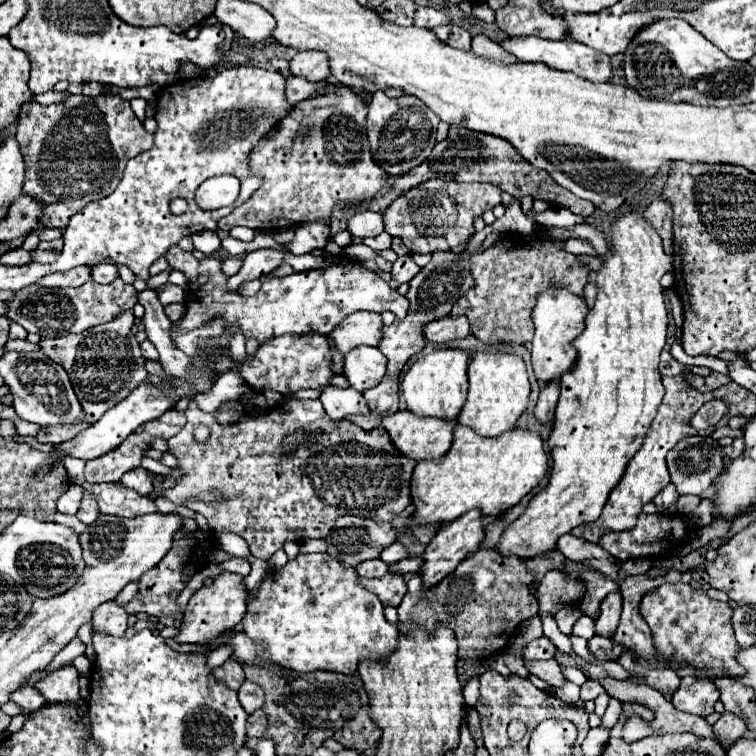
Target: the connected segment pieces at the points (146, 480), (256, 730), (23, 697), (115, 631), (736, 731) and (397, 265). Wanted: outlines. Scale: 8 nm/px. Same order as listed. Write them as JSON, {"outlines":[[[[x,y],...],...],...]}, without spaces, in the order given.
{"outlines":[[[[137,468],[137,470],[129,470],[129,472],[125,472],[125,476],[121,478],[121,484],[125,484],[127,488],[133,488],[135,492],[141,492],[143,496],[147,496],[149,492],[153,492],[151,476],[149,476],[149,472],[143,470],[143,468]]],[[[255,710],[253,714],[249,714],[247,724],[249,724],[247,726],[247,736],[253,738],[253,736],[263,736],[269,722],[267,722],[267,716],[265,716],[263,710]]],[[[23,686],[19,688],[17,692],[13,692],[13,696],[9,696],[11,702],[15,702],[25,714],[31,714],[35,712],[35,708],[41,708],[43,706],[43,696],[31,688],[31,686]]],[[[109,600],[105,604],[101,604],[95,612],[93,612],[93,628],[113,634],[113,636],[123,636],[127,630],[127,620],[129,614],[125,612],[125,606],[117,604],[115,600]]],[[[723,712],[721,718],[713,724],[713,730],[717,732],[719,738],[723,740],[737,740],[743,736],[743,732],[747,730],[745,720],[741,720],[737,714],[733,712]]],[[[407,254],[407,256],[399,256],[395,262],[393,262],[393,270],[391,270],[391,276],[397,284],[403,284],[403,282],[409,282],[421,268],[413,262],[413,258]]]]}

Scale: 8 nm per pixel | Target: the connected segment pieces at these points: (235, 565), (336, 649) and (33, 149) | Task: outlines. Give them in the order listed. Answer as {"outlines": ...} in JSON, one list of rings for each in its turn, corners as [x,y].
{"outlines":[[[[231,558],[231,560],[225,560],[219,564],[223,570],[229,570],[229,572],[237,572],[237,574],[243,574],[247,576],[249,570],[251,570],[251,564],[247,558]]],[[[323,552],[323,554],[299,554],[297,558],[289,560],[283,568],[269,572],[267,578],[259,584],[259,590],[249,596],[247,614],[245,614],[245,618],[241,620],[241,624],[243,624],[243,632],[245,632],[249,638],[253,638],[253,640],[259,638],[259,640],[263,640],[263,642],[267,644],[267,656],[269,656],[273,662],[277,662],[277,664],[281,664],[281,666],[287,666],[287,668],[293,668],[293,670],[297,670],[297,672],[329,670],[329,672],[353,674],[353,672],[357,670],[357,662],[359,662],[361,658],[381,658],[381,656],[393,652],[393,648],[397,646],[397,632],[399,632],[397,626],[393,626],[393,624],[389,624],[389,622],[385,620],[381,600],[379,600],[373,592],[369,592],[369,590],[365,590],[363,586],[357,584],[357,572],[355,572],[355,568],[345,568],[345,566],[341,566],[339,560],[331,558],[331,556],[325,554],[325,552]]],[[[99,94],[95,98],[91,98],[91,96],[67,96],[63,102],[49,104],[49,106],[43,106],[43,104],[37,104],[37,102],[23,104],[23,110],[21,110],[19,120],[17,120],[17,142],[21,144],[21,152],[23,152],[23,158],[25,158],[25,184],[23,184],[23,192],[29,194],[29,196],[35,196],[39,202],[45,204],[45,210],[43,210],[43,216],[41,216],[41,222],[45,226],[49,226],[49,228],[65,228],[69,218],[75,212],[79,212],[85,204],[89,204],[93,200],[101,200],[101,198],[109,196],[117,188],[117,184],[119,184],[119,180],[123,176],[127,160],[137,156],[137,154],[141,154],[141,152],[145,152],[145,150],[149,150],[153,146],[153,134],[147,134],[143,124],[135,118],[135,114],[133,114],[133,110],[131,110],[127,100],[123,100],[121,96],[101,96]]]]}

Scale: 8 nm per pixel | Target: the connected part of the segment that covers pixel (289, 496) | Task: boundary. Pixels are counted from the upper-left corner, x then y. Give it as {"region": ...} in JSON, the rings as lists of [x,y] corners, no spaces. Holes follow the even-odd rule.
{"region":[[[287,400],[263,414],[255,414],[255,416],[243,414],[241,420],[233,424],[219,424],[215,414],[201,412],[201,408],[197,408],[197,404],[191,402],[185,410],[185,416],[187,416],[185,428],[181,428],[181,432],[173,436],[173,440],[167,440],[169,452],[177,458],[179,462],[177,468],[183,474],[177,478],[175,486],[163,490],[161,496],[171,500],[173,504],[183,504],[193,494],[207,492],[211,488],[221,490],[225,494],[223,502],[219,504],[191,502],[189,508],[203,514],[215,534],[233,532],[245,538],[255,558],[269,560],[271,554],[283,548],[285,540],[297,542],[305,538],[325,538],[329,530],[335,526],[337,516],[353,514],[353,516],[373,518],[379,522],[391,522],[411,504],[411,474],[417,462],[409,456],[403,456],[397,450],[375,452],[375,446],[393,446],[383,426],[377,426],[367,432],[347,420],[333,422],[329,420],[319,400]],[[199,424],[207,426],[211,432],[205,442],[195,442],[193,438],[193,432]],[[299,426],[309,430],[319,430],[323,434],[311,442],[301,444],[291,454],[285,454],[281,442],[289,432],[293,432]]]}

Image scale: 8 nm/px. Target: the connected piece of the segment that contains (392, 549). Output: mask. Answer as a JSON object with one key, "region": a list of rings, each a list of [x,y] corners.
{"region":[[[393,542],[391,546],[387,546],[383,552],[381,552],[381,560],[385,562],[385,564],[389,564],[389,566],[393,566],[393,564],[397,564],[399,560],[403,560],[403,558],[407,558],[409,554],[405,552],[405,546],[401,544],[401,542]]]}

